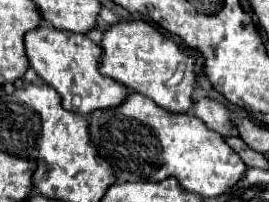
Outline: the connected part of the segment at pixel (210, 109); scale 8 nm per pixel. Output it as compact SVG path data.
M197 99L193 101L193 113L213 131L217 131L219 135L227 137L227 135L237 135L237 129L233 127L233 123L229 121L227 109L225 105L221 105L219 101L213 99Z

